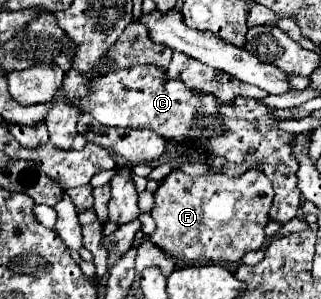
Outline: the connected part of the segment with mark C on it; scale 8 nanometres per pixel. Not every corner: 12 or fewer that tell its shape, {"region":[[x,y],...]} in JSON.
{"region":[[153,65],[87,81],[81,113],[201,147],[213,173],[255,163],[273,221],[301,205],[291,133],[255,99],[215,99]]}

